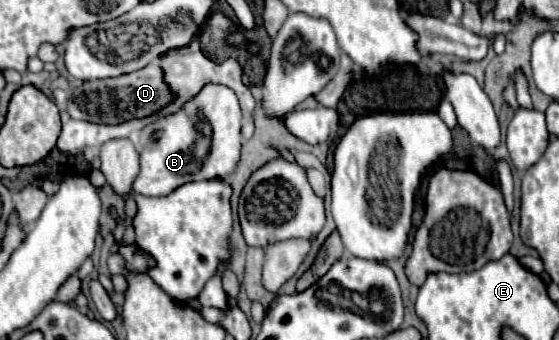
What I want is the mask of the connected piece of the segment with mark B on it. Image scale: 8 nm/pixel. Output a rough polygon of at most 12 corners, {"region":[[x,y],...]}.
{"region":[[207,84],[143,128],[137,194],[229,178],[235,92]]}

